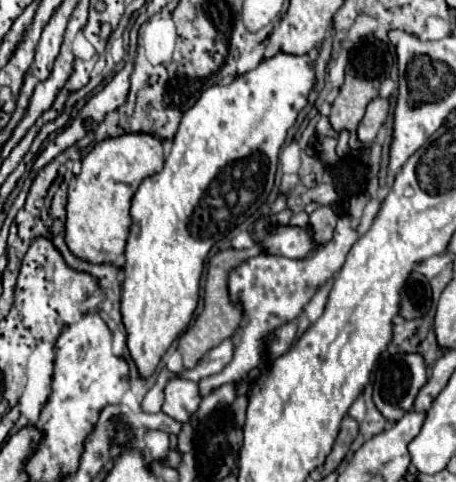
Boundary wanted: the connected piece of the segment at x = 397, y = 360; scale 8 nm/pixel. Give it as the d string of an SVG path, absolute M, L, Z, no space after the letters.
M396 354L380 362L376 368L376 382L374 382L374 404L382 412L382 416L390 422L400 420L408 410L412 410L412 404L420 392L420 388L426 384L426 366L420 354Z

